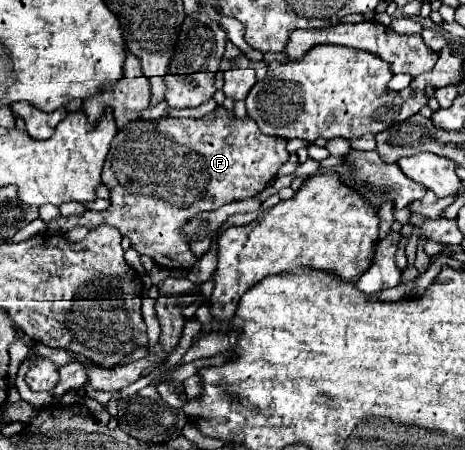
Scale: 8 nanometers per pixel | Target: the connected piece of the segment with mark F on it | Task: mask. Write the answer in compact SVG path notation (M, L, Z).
M217 108L203 118L159 118L159 120L133 120L125 128L117 130L111 140L109 154L101 172L103 184L109 188L111 206L103 212L83 212L79 216L59 216L47 224L51 232L67 232L73 226L95 228L101 222L115 226L123 236L131 240L131 248L139 254L153 258L157 266L191 270L197 258L189 250L185 236L181 236L181 226L203 210L217 210L225 204L257 196L277 174L279 166L287 162L289 152L285 150L285 140L275 136L265 136L259 132L257 124L247 118L237 118L227 114L225 108Z

